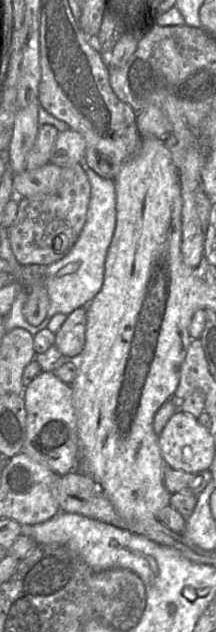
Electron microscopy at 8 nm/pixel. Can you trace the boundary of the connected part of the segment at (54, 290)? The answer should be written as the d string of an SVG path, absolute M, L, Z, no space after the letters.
M83 160L81 163L91 186L91 196L88 206L85 225L78 237L78 240L71 251L63 259L41 269L41 279L45 284L50 300L49 309L46 318L43 320L43 329L45 329L51 318L63 313L69 315L80 307L86 307L92 299L99 293L104 282L105 261L108 249L110 247L115 227L116 227L116 186L115 181L106 179L95 173Z

